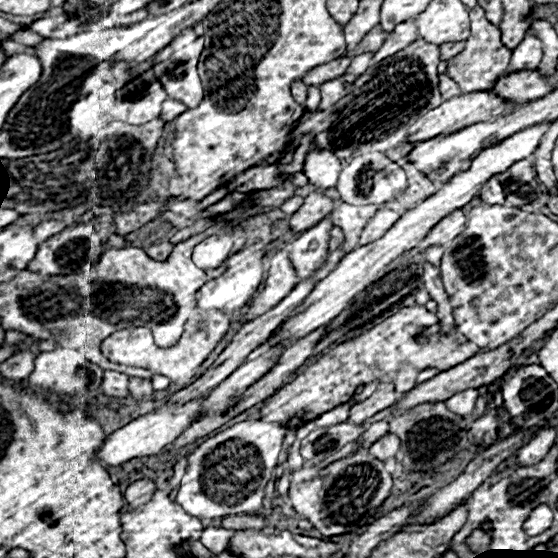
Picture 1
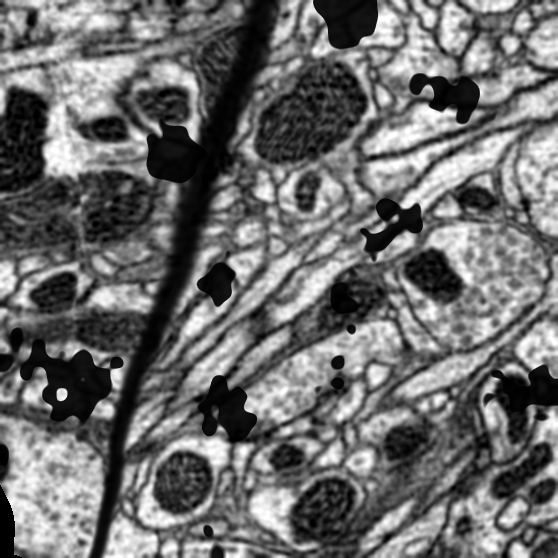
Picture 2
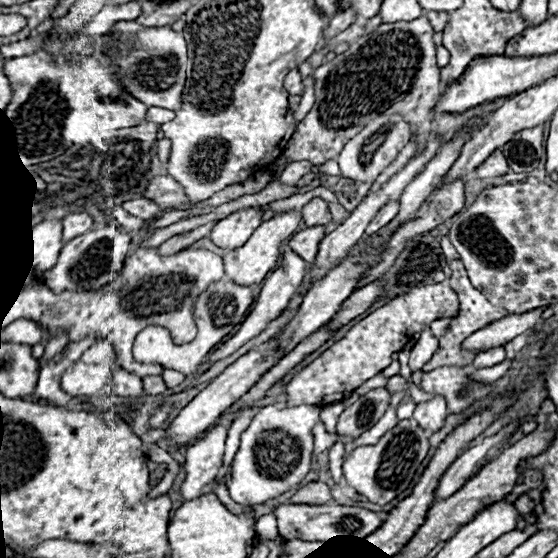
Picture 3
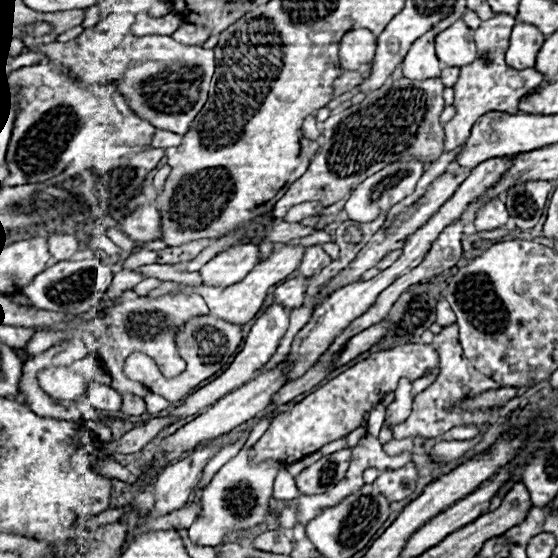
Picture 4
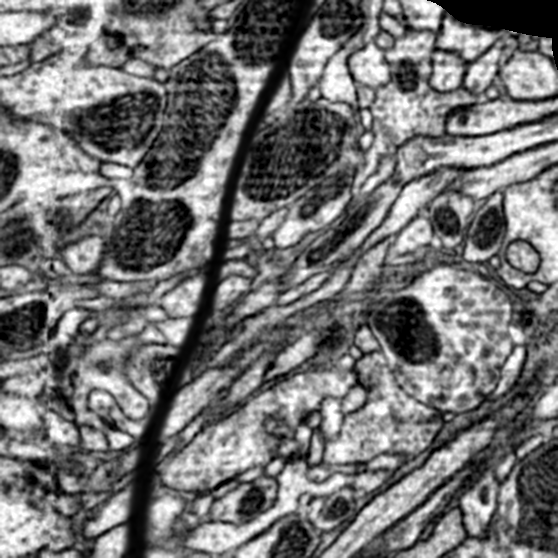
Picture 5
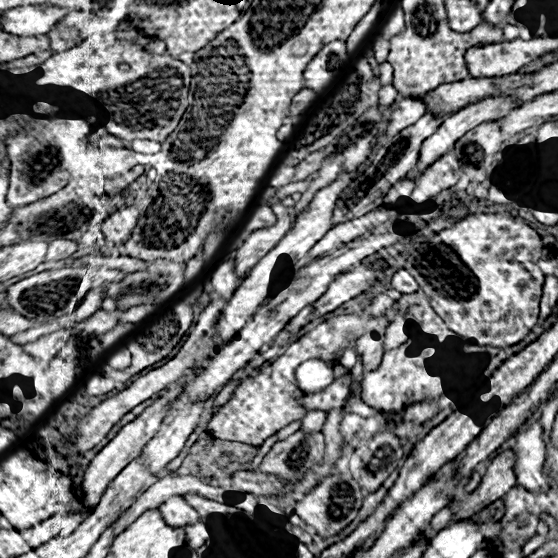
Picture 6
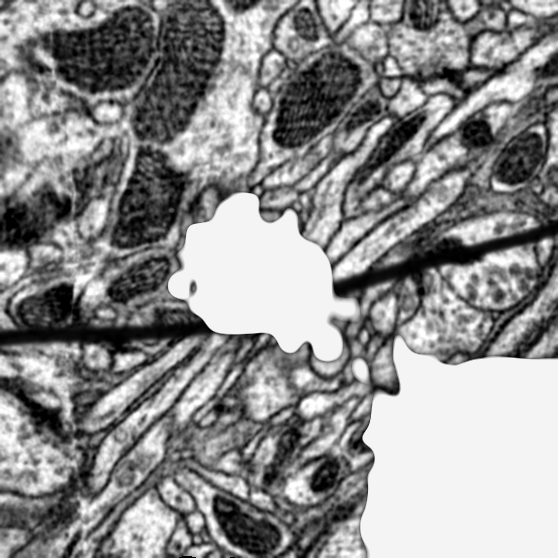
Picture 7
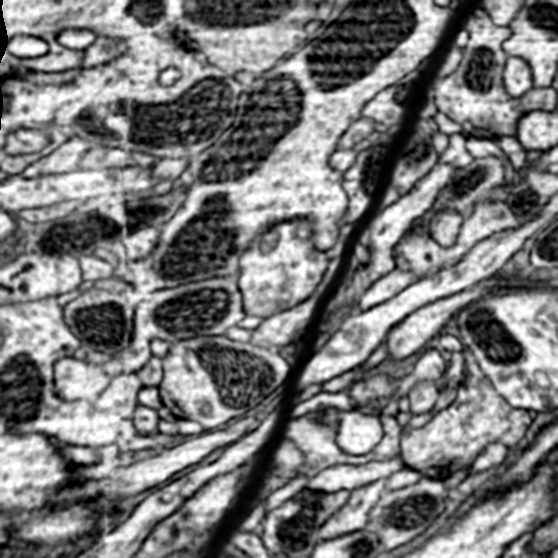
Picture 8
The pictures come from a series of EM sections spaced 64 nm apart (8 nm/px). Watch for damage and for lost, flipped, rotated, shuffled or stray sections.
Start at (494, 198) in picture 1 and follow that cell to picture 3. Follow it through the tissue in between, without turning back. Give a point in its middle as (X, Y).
(496, 166)

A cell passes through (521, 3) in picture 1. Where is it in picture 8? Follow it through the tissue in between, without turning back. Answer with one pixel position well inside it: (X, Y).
(519, 79)

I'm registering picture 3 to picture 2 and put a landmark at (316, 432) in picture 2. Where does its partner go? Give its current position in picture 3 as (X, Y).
(392, 385)

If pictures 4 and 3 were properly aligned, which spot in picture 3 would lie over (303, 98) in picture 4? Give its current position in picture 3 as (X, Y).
(284, 56)

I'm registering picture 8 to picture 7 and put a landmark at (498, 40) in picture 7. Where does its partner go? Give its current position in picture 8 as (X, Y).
(549, 119)

